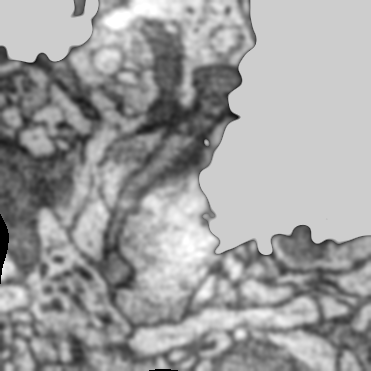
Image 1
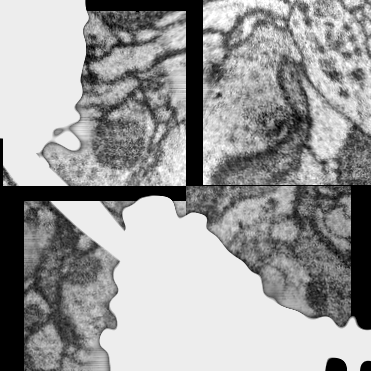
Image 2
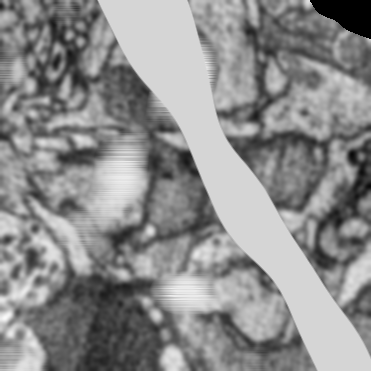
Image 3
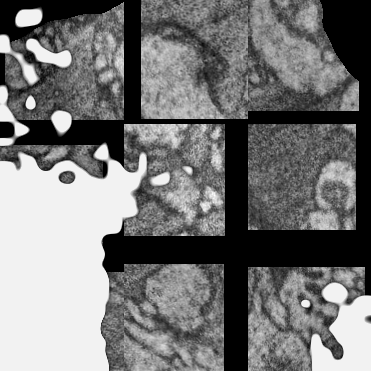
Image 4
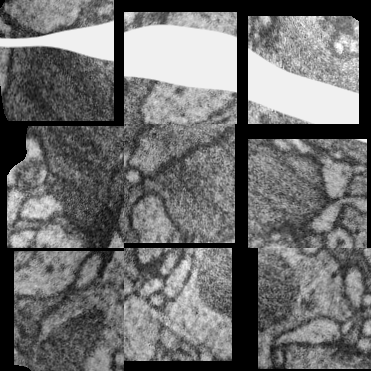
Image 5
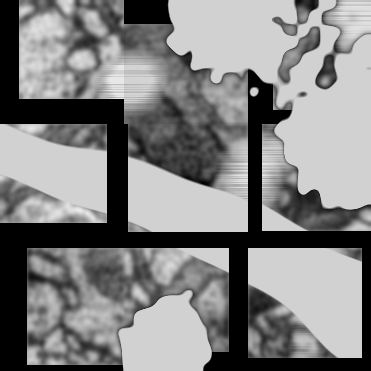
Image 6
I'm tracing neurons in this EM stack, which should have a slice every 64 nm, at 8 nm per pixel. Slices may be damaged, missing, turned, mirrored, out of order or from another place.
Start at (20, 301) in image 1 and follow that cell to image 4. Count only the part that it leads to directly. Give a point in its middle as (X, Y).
(328, 223)

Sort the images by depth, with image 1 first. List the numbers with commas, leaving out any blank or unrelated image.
1, 2, 3, 4, 5, 6

